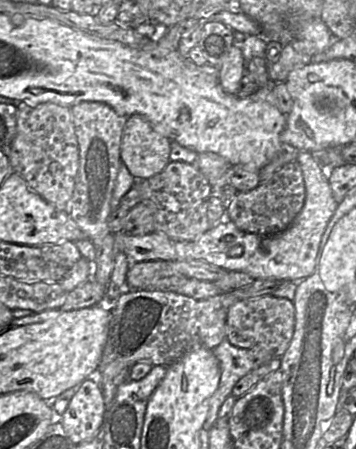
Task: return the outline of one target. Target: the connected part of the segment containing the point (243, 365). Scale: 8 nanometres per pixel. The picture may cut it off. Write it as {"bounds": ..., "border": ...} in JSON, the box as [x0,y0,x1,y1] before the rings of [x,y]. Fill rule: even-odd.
{"bounds":[203,339,255,430],"border":[[[224,339],[213,349],[219,361],[221,376],[219,386],[211,398],[211,406],[203,429],[210,430],[217,420],[223,402],[232,394],[235,384],[255,367],[249,358],[248,349],[232,345]]]}

